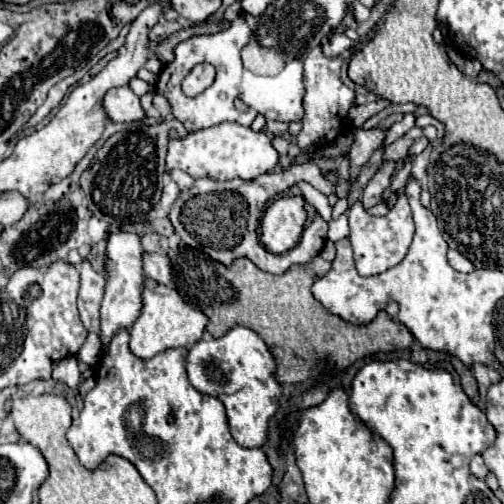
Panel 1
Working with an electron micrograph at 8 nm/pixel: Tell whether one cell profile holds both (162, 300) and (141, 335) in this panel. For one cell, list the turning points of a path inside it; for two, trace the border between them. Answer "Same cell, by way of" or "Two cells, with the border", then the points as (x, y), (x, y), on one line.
Same cell, by way of (150, 322), (138, 327)

